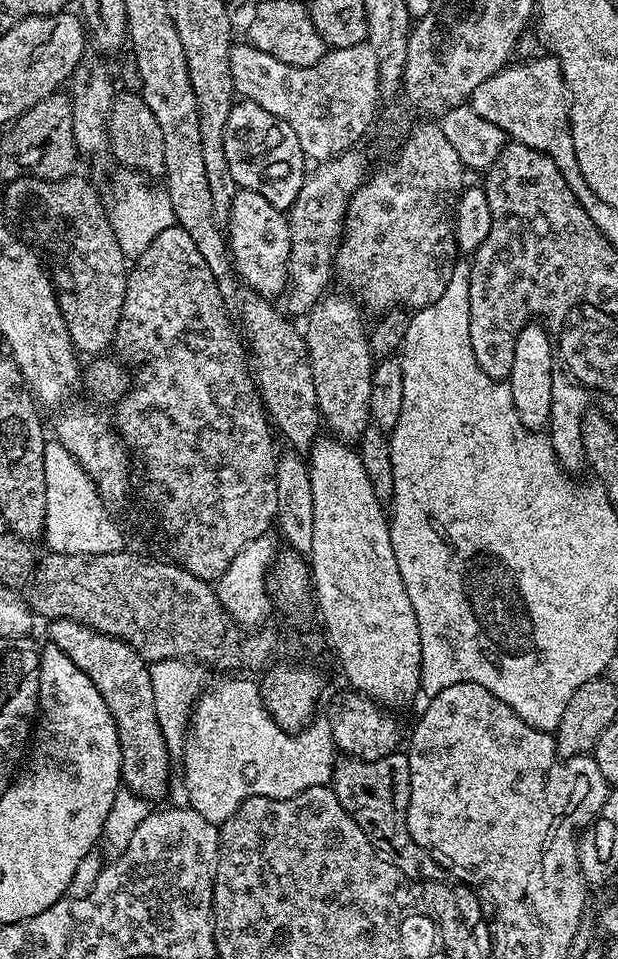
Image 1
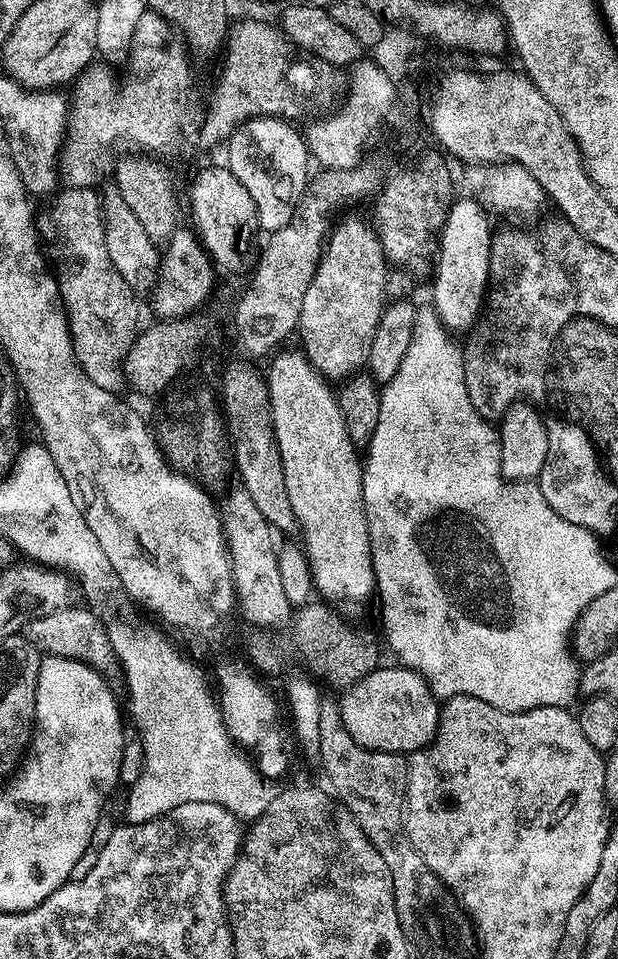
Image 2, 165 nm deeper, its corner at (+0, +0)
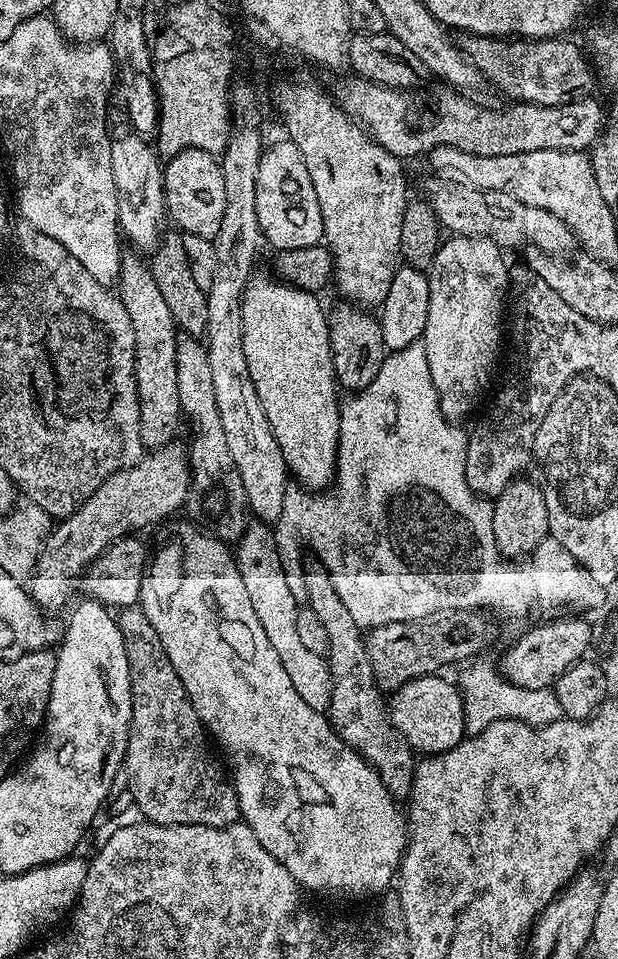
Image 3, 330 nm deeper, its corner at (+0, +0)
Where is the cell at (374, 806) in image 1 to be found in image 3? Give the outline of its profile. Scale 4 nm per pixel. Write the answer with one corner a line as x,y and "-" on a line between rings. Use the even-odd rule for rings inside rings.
319,566
309,567
305,571
304,600
312,607
314,614
318,614
318,622
322,622
328,635
326,659
332,689
326,715
332,723
332,729
338,738
342,738
342,742
346,742
346,746
353,748
376,771
392,797
400,802
407,801
412,794
418,760
413,748
400,737
388,718
385,697
376,684
374,670
370,670
362,629
354,622
350,610
346,610
342,598
338,598
334,582
330,582
327,572

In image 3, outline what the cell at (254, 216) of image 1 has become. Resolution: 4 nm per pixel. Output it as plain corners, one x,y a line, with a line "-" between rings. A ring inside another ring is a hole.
187,148
171,157
163,165
164,206
181,233
198,234
212,240
222,226
222,210
226,207
226,189
222,183
219,159
213,153
201,148

